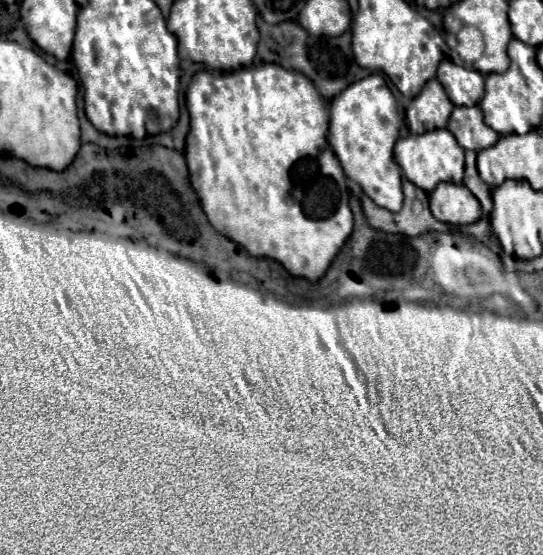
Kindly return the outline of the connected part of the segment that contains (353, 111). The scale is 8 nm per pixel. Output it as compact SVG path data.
M368 75L344 89L330 101L330 119L328 144L348 179L356 181L364 193L376 201L376 205L388 211L400 211L404 193L402 193L402 175L400 167L394 161L394 143L399 138L400 117L396 99L388 89L382 75Z

